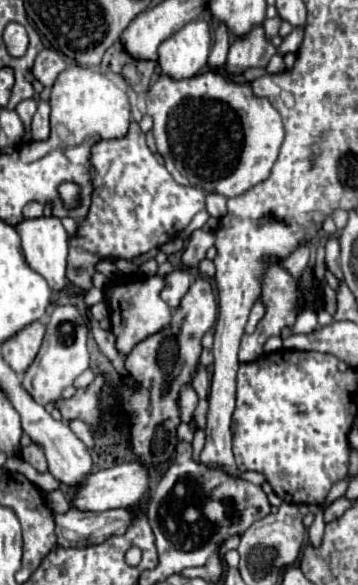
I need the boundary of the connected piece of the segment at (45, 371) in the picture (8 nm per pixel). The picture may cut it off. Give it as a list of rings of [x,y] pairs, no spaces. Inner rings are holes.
[[[57,306],[49,316],[47,332],[43,344],[27,368],[23,376],[23,388],[31,394],[31,398],[45,406],[61,398],[61,392],[75,382],[75,378],[89,368],[89,350],[87,350],[87,320],[77,312],[75,306]]]

